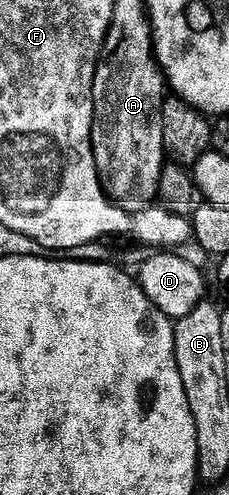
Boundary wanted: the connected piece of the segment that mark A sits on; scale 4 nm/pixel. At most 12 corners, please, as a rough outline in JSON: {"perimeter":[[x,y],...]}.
{"perimeter":[[115,18],[90,135],[115,197],[153,197],[168,85],[149,19]]}

